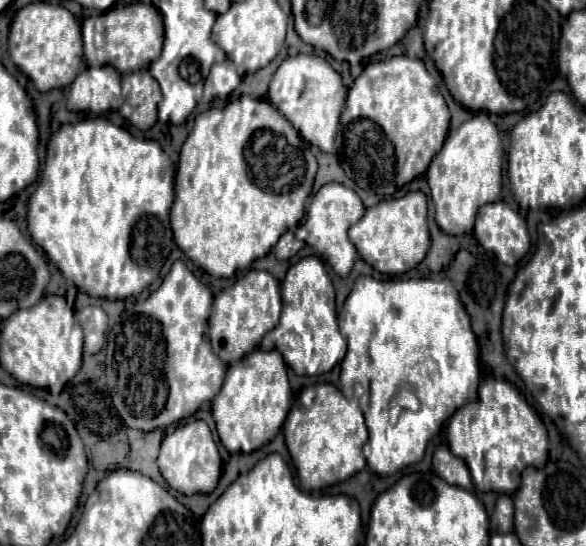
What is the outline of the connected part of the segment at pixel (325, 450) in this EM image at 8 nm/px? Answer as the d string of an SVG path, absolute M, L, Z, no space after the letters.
M314 384L302 390L288 412L282 432L304 490L342 482L366 468L362 448L368 442L368 430L362 410L356 400L348 400L334 384Z

